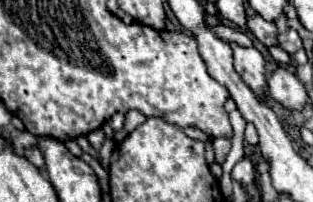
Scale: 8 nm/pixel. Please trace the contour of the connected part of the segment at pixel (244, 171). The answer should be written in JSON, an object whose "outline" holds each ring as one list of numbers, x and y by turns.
{"outline":[[242,157,232,169,232,179,236,179,240,185,252,185,256,181,256,165,250,157]]}

